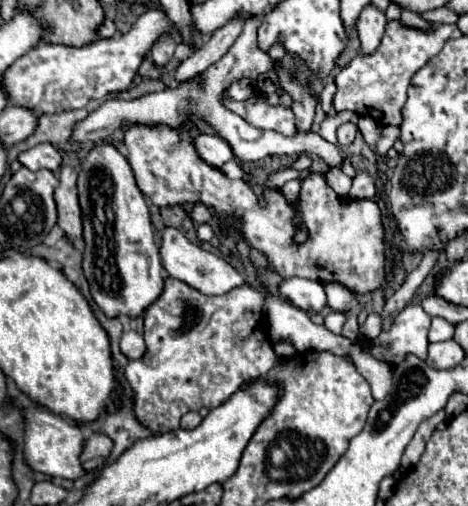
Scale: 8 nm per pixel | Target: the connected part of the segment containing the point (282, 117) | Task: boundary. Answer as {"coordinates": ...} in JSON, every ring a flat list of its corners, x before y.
{"coordinates":[[255,93,245,101,229,101,225,99,225,105,241,115,249,125,259,129,273,129,281,135,295,135,295,115,292,109,285,105,269,105,263,93]]}

